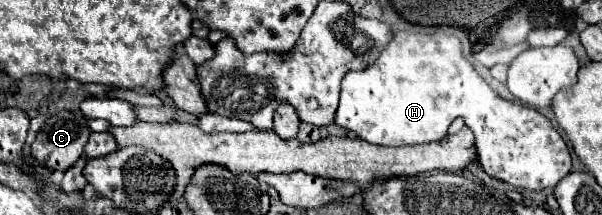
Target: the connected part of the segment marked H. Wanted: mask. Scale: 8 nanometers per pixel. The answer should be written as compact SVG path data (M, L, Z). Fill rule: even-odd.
M430 26L428 34L425 31L423 33L409 33L409 31L397 31L395 35L393 35L393 39L389 41L389 45L381 51L381 57L377 57L375 59L375 63L371 63L367 69L363 69L363 71L349 71L349 73L345 73L345 77L343 77L343 81L341 81L341 103L339 103L339 109L337 109L337 117L335 117L335 125L339 125L339 127L345 127L345 129L351 129L351 131L355 131L357 133L357 137L361 137L361 139L365 139L365 141L369 141L369 143L373 143L373 145L419 145L419 143L433 143L433 141L437 141L437 139L443 139L445 137L445 131L449 129L449 125L453 123L453 119L457 119L457 117L461 117L463 121L465 121L465 125L473 131L473 135L475 135L475 149L477 149L477 157L479 157L479 165L481 165L481 169L489 175L489 177L495 177L495 179L499 179L499 181L505 181L505 183L509 183L509 185L515 185L515 187L519 187L519 189L531 189L531 191L541 191L541 189L553 189L569 171L571 171L571 155L569 155L569 149L567 149L567 143L565 143L565 139L561 137L561 133L553 127L553 123L545 117L545 115L541 115L539 111L535 111L535 109L529 109L529 107L525 107L525 105L519 105L519 103L511 103L511 101L505 101L503 97L499 97L495 91L491 91L491 87L485 83L485 79L475 71L475 67L473 67L473 63L471 61L467 61L465 59L465 55L463 54L463 48L465 49L465 45L469 43L471 45L471 52L472 51L472 44L469 41L466 33L457 29L459 31L459 37L463 37L463 41L459 41L455 35L451 35L451 31L455 31L455 27L452 26Z

